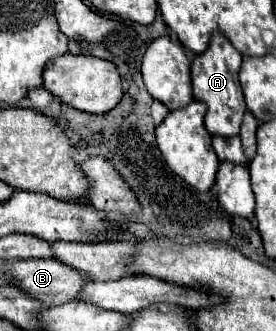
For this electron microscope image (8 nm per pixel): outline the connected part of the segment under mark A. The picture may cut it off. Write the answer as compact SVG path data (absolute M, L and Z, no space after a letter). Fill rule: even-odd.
M220 32L212 34L208 50L204 54L198 54L194 58L194 62L192 62L192 92L194 92L194 100L206 104L208 110L206 110L204 126L206 126L206 130L212 136L220 136L220 138L238 136L238 130L240 130L240 124L242 124L242 116L246 112L242 88L240 88L240 82L238 82L240 64L242 64L242 56L230 44L230 40L226 40L226 36L222 36Z

